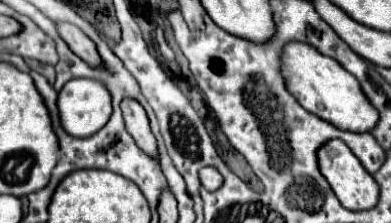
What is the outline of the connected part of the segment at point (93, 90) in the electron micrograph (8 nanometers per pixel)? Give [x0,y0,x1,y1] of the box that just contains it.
[58,80,112,138]

